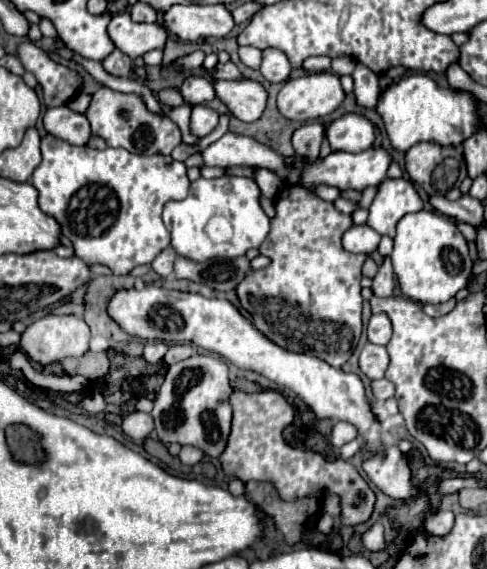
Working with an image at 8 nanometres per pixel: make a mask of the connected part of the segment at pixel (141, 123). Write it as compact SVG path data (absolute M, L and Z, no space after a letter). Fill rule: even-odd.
M101 87L95 95L91 95L85 117L91 123L93 135L103 137L109 147L123 147L135 155L171 155L171 151L181 143L179 127L171 119L147 111L143 101L133 93L117 93ZM121 111L125 111L125 115L119 115Z

